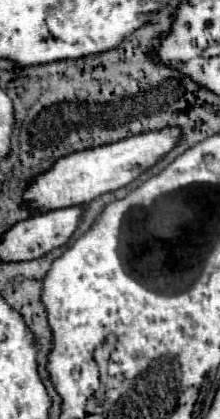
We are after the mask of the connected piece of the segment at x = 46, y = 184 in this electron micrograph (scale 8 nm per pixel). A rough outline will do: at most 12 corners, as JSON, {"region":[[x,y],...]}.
{"region":[[179,128],[63,156],[25,188],[49,212],[123,188]]}

